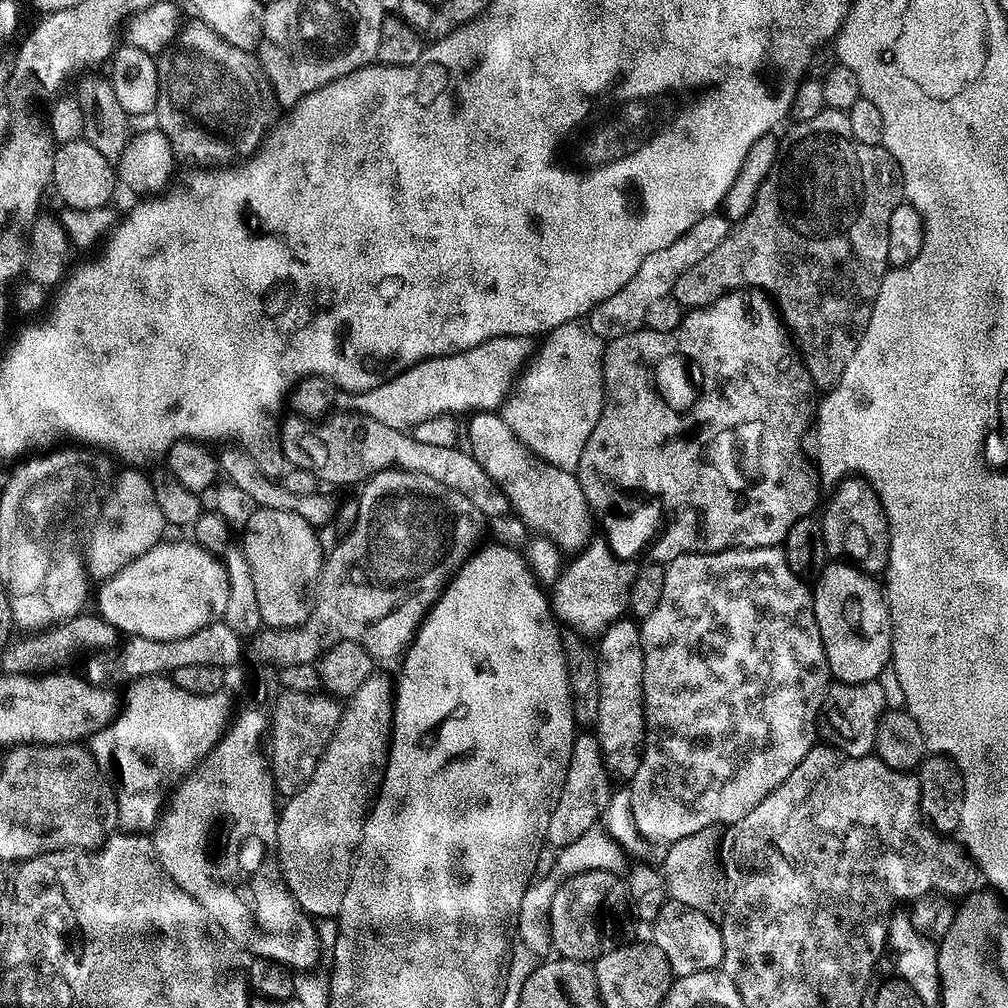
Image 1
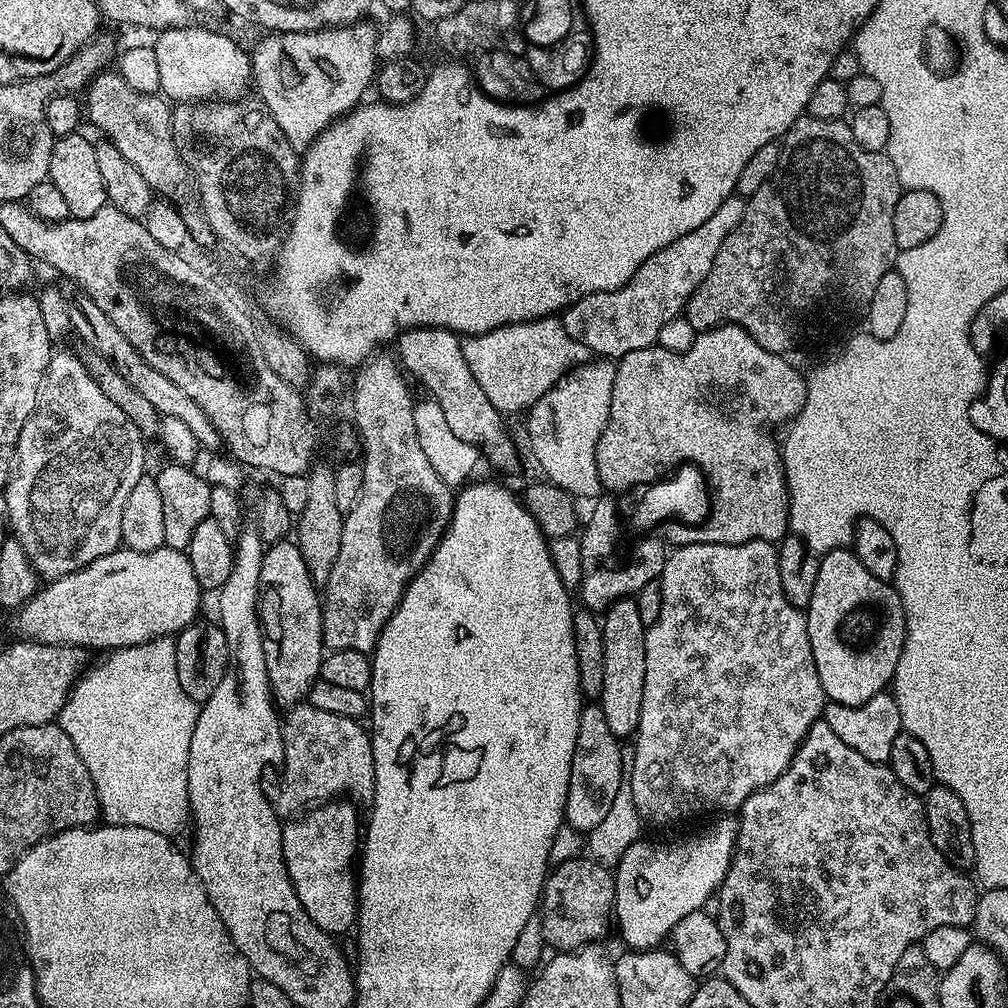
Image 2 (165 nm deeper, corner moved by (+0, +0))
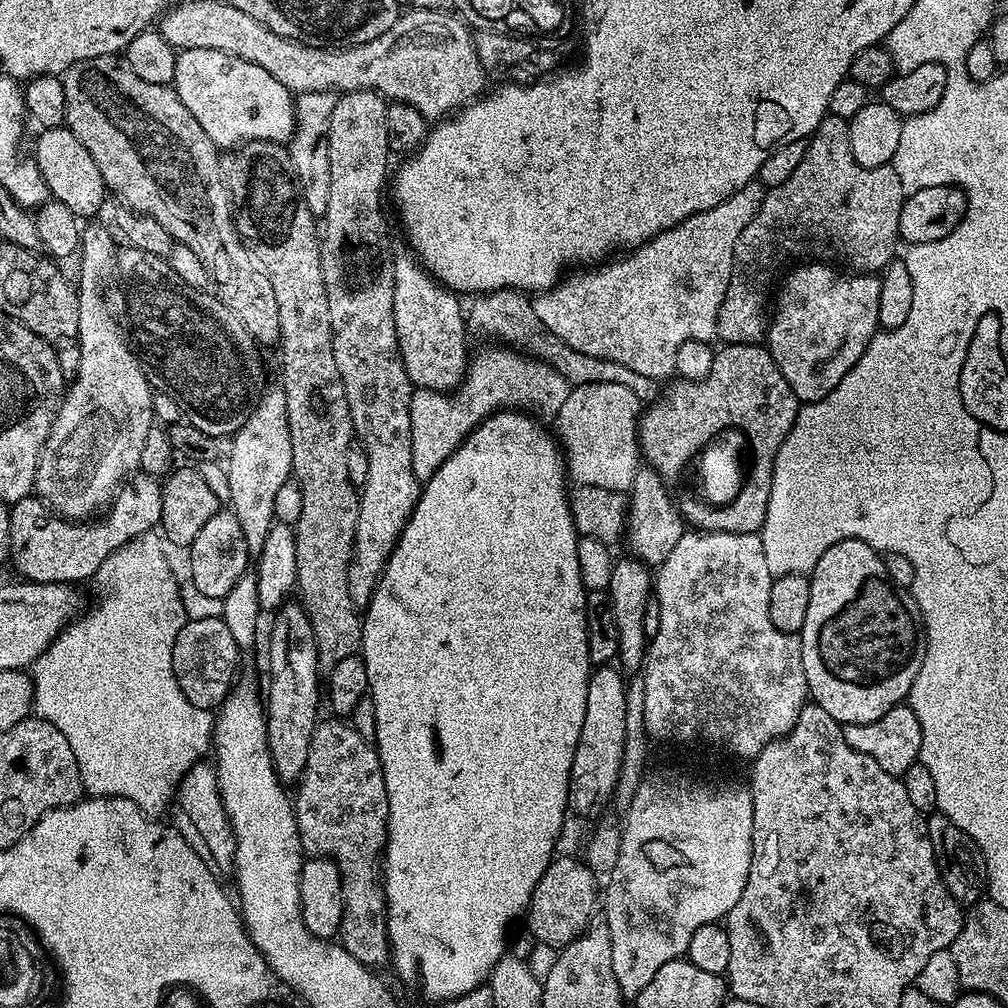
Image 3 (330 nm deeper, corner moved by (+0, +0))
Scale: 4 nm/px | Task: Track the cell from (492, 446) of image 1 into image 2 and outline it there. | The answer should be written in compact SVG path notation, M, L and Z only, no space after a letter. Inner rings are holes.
M412 328L395 341L394 348L400 351L399 363L409 377L417 376L427 395L440 407L446 426L462 442L472 444L493 464L504 472L512 472L520 464L516 444L504 429L502 414L486 398L486 391L478 386L464 357L461 337L445 328Z

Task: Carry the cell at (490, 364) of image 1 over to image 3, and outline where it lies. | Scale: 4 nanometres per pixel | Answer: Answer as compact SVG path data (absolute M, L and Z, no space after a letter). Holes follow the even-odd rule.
M505 290L502 292L490 292L480 297L470 308L469 327L475 331L481 330L486 336L493 336L496 342L504 346L511 346L516 350L523 350L527 355L544 361L562 378L568 380L569 385L593 384L594 382L614 382L618 386L626 386L626 390L634 390L634 394L642 402L656 400L662 394L659 381L650 378L646 374L637 374L630 370L630 366L622 366L622 362L610 362L606 358L594 358L592 354L582 354L580 350L574 350L566 346L554 334L544 331L544 326L538 314L534 314L532 300L523 292Z

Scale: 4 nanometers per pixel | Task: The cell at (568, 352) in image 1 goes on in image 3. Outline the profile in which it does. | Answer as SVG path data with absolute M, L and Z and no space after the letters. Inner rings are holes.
M614 382L575 385L569 391L566 402L562 402L562 410L558 410L554 417L554 436L564 453L567 475L578 484L602 486L602 490L627 493L634 482L636 471L642 467L638 439L641 411L642 401L636 397L634 390L626 390L626 386L618 386Z

